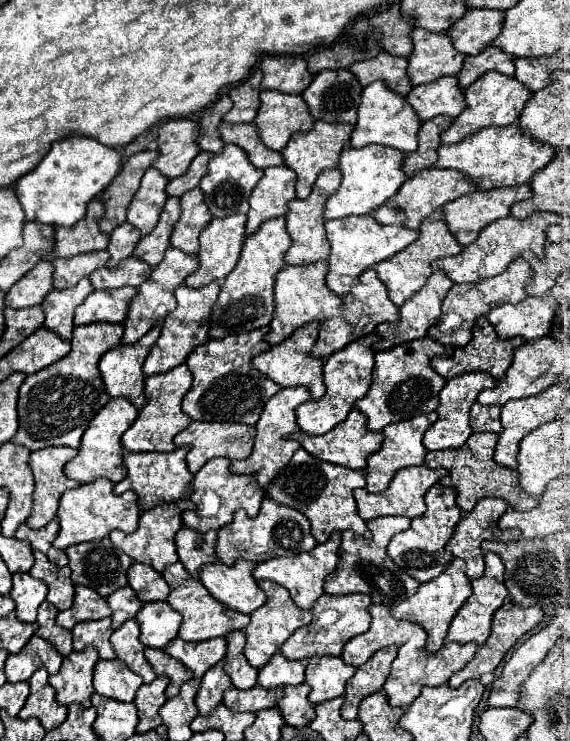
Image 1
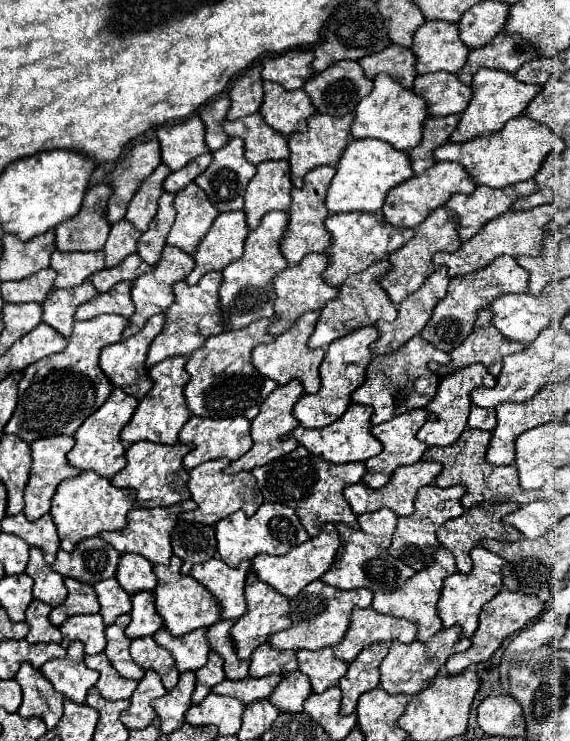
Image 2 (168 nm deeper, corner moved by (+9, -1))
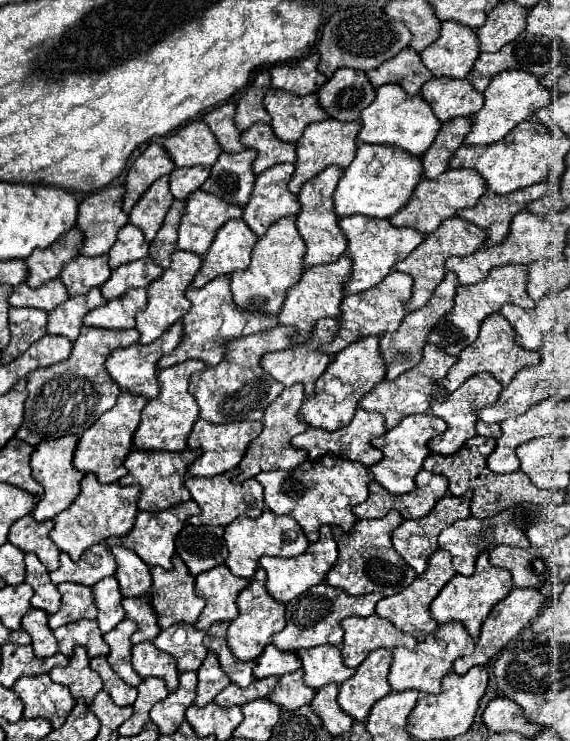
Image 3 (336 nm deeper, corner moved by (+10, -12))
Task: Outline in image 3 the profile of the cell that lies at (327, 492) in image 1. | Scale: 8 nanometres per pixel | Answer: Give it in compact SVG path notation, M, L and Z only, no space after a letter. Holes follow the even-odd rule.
M326 455L316 462L306 460L304 464L300 464L294 470L274 470L274 472L262 472L256 476L256 480L264 486L264 502L266 506L274 512L274 514L288 514L292 516L304 530L308 542L318 542L318 530L320 526L328 524L328 526L340 526L344 532L350 532L356 516L352 514L352 506L362 502L368 496L368 484L372 482L372 474L366 466L362 466L360 462L350 462L350 460L342 460L338 456Z

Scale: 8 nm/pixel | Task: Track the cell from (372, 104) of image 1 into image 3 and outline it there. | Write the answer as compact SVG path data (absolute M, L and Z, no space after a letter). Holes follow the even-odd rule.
M384 84L376 90L374 102L360 114L360 124L362 124L358 132L360 142L378 146L396 146L410 152L412 156L422 156L430 148L442 126L440 120L434 116L430 104L424 102L420 94L412 98L396 84Z

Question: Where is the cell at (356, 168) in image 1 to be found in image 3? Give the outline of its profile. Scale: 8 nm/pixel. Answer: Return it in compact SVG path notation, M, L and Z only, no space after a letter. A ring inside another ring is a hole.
M360 144L354 162L344 170L334 200L336 216L362 214L368 218L388 218L396 214L410 200L414 186L422 180L422 162L408 152L398 152L398 148L378 148L374 144Z

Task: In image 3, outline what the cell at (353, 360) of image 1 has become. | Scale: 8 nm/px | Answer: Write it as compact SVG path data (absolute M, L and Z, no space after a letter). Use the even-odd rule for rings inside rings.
M378 336L362 338L342 352L338 352L332 362L328 364L326 372L316 382L316 396L306 398L298 412L298 420L306 422L312 428L322 428L328 432L334 432L354 418L354 412L358 408L358 400L368 394L378 382L384 380L384 360L378 346Z

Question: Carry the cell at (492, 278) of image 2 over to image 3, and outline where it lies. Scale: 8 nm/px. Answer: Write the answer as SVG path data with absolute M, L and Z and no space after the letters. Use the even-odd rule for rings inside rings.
M502 266L502 268L494 268L486 280L478 282L478 284L470 284L464 286L460 284L456 288L456 296L454 296L454 308L440 318L440 322L432 328L430 336L428 336L428 344L440 348L442 352L450 354L450 356L458 356L464 348L468 348L480 330L480 324L486 316L494 314L500 310L502 304L512 302L516 306L522 308L534 308L534 300L528 296L526 292L526 266Z

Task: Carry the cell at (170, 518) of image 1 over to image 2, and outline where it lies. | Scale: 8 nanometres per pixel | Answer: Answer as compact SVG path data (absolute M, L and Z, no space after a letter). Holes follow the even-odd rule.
M177 503L173 507L155 507L155 509L143 509L143 507L135 507L133 511L129 511L127 517L127 527L121 531L105 531L101 533L101 539L107 541L109 545L113 545L119 553L137 553L143 555L147 561L151 561L153 565L163 563L169 565L169 559L173 555L171 551L171 531L177 523L177 517L181 511L185 511L187 503Z

